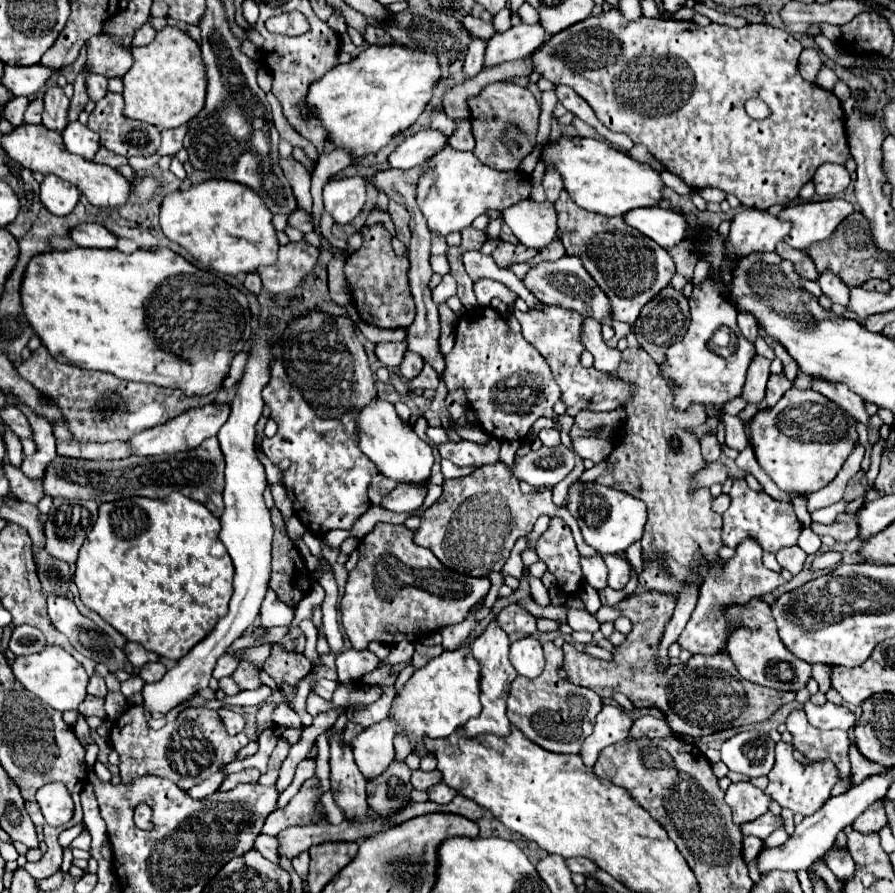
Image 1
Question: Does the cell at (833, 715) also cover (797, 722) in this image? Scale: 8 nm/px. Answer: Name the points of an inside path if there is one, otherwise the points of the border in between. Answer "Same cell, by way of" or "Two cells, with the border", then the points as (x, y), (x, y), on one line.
Two cells, with the border (803, 710), (806, 712), (810, 724), (820, 730), (832, 731), (840, 729), (847, 731)

